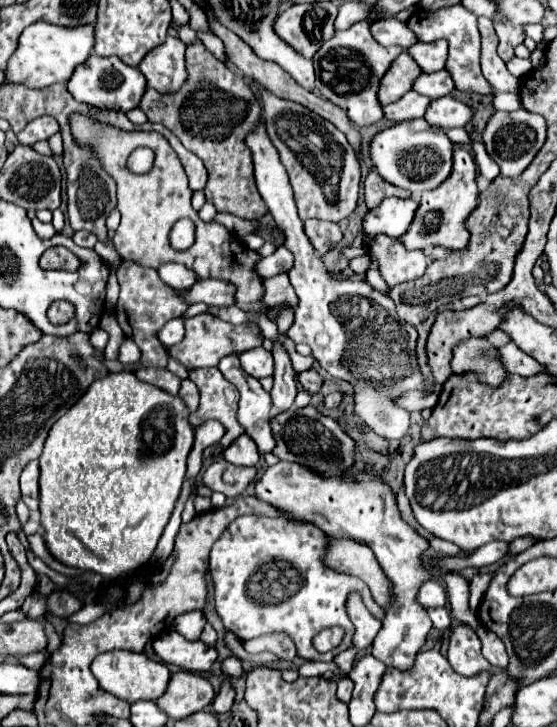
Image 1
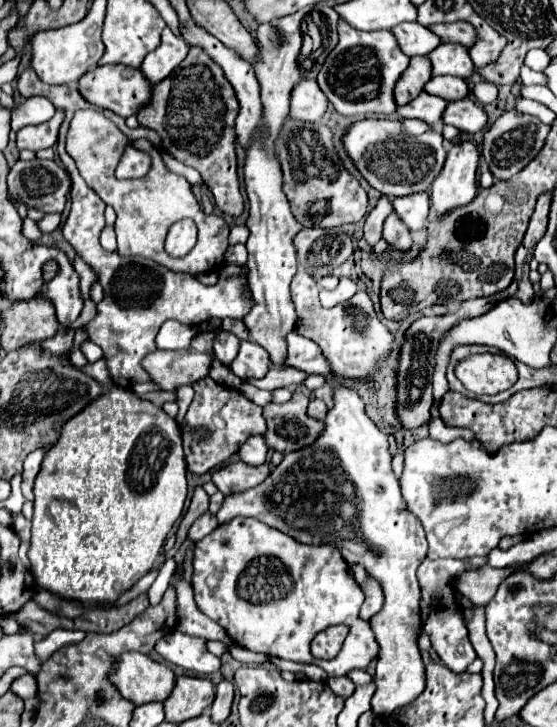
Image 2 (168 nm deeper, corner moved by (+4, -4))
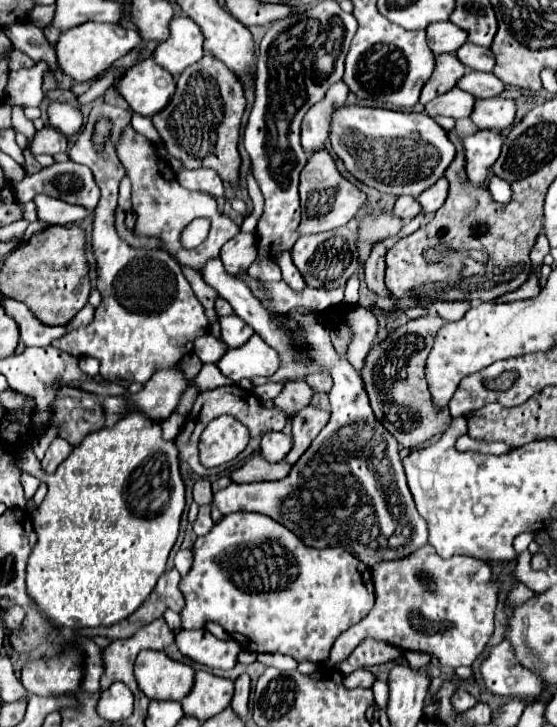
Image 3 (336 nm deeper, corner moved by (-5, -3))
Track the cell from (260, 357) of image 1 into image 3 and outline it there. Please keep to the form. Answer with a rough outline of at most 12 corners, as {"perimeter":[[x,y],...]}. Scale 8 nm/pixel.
{"perimeter":[[258,335],[228,349],[218,367],[232,381],[268,377],[278,353]]}

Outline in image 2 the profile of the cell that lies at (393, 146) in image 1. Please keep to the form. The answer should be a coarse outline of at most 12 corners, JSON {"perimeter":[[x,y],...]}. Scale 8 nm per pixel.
{"perimeter":[[359,120],[343,148],[387,198],[429,190],[445,164],[421,120]]}

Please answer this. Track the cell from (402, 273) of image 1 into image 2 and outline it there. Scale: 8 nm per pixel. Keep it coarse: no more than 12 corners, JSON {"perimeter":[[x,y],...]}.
{"perimeter":[[393,212],[383,238],[399,252],[409,252],[411,230]]}

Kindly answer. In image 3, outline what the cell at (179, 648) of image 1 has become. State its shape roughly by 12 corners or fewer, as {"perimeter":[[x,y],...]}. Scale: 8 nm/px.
{"perimeter":[[180,629],[182,655],[210,669],[232,669],[240,645],[206,629]]}

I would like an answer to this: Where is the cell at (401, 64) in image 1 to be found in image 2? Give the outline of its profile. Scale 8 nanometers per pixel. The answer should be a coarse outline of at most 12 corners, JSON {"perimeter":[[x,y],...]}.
{"perimeter":[[413,56],[395,88],[397,106],[423,92],[429,56]]}

